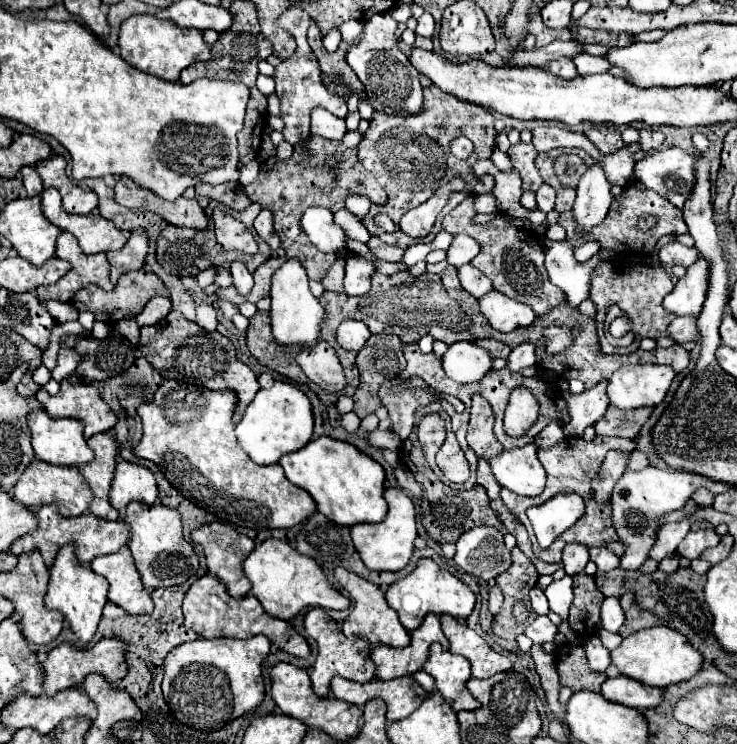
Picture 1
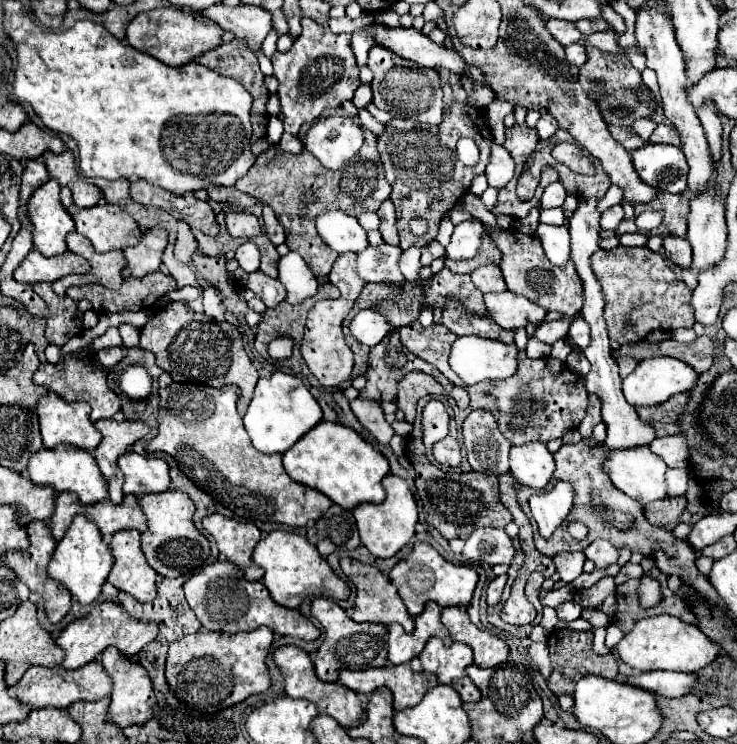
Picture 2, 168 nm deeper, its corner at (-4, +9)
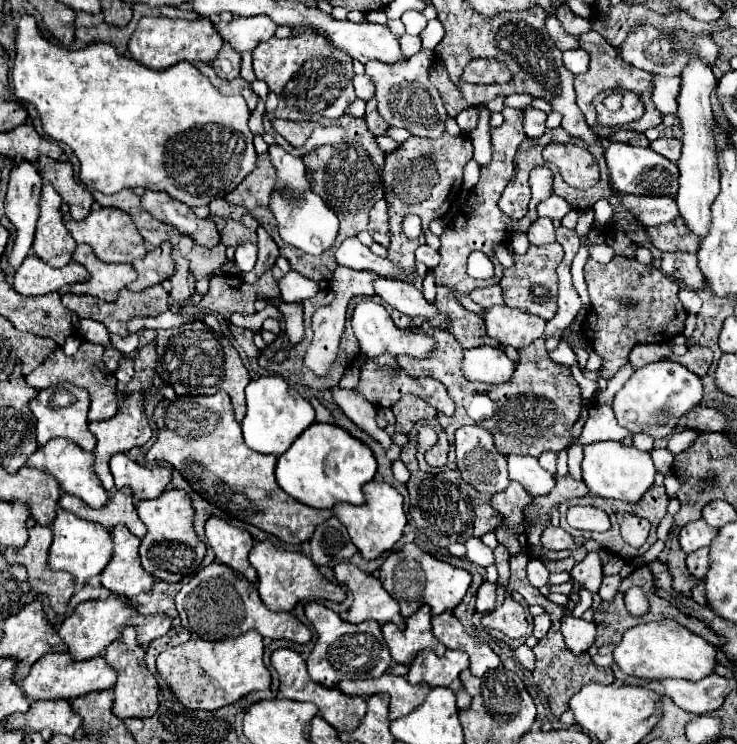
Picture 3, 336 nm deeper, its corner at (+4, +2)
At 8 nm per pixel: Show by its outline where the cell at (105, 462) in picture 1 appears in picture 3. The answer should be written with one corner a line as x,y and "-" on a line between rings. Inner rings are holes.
132,392
124,398
118,414
110,420
102,420
102,422
90,422
90,432
96,436
98,444
94,448
94,454
96,454
96,474
102,482
102,486
108,490
108,492
114,492
114,480
112,480
112,474
110,474
110,468
108,468
108,460
116,454
116,452
124,452
124,450
132,450
134,446
144,446
150,438
152,438
152,428
146,420
146,414
144,414
144,406
142,406
142,392

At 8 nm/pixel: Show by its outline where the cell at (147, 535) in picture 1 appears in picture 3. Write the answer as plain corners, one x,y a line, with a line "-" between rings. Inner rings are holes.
178,488
166,490
154,500
140,500
138,516
148,528
140,544
140,558
144,570
164,582
180,582
182,578
196,574
204,560
206,544
194,532
194,508
190,496

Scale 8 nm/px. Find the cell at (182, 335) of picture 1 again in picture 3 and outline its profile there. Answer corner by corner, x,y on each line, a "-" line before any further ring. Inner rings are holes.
194,320
190,324
170,328
170,330
158,330
156,336
156,350
158,350
158,376
164,384
172,386
176,394
216,394
224,390
232,398
236,420
242,422
246,414
246,402
244,402
244,388
250,382
250,374
244,368
236,348
232,346
230,338
222,332
216,332
208,328
202,320

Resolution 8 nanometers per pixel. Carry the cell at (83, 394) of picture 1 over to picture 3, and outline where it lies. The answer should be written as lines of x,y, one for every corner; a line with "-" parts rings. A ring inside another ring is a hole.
82,342
82,346
78,348
78,352
74,356
66,356
62,352
62,348
56,348
48,360
44,364
40,364
32,374
26,376
26,382
32,386
32,388
48,388
48,386
54,386
58,382
72,382
76,386
82,386
88,390
90,394
90,414
88,414
88,420
94,422
94,420
108,420
112,418
116,412
118,412
118,380
116,376
104,366
102,362
102,352
104,348
100,348
98,344
92,344
92,342

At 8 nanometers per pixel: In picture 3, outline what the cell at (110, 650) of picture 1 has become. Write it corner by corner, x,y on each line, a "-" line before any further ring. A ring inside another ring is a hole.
110,594
104,600
86,600
86,602
80,602
76,606
76,610
62,622
58,634
68,644
68,652
70,652
70,656
74,660
88,660
88,658
100,656
106,650
106,646
110,642
114,642
124,632
126,626
134,626
136,632
138,632
138,642
146,644
146,642
152,642
152,640
164,636
170,630
172,620
168,616
160,616
160,614
158,616
142,616
130,604
128,598

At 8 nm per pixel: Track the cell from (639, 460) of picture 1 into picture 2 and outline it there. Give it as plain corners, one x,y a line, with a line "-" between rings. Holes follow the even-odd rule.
682,435
654,439
648,447
652,453
662,457
668,467
688,467
690,453
688,453
688,447
686,447
686,441

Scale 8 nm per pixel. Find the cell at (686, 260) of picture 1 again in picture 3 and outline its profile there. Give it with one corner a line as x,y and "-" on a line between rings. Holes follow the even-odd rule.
664,252
662,254
662,270
666,276
676,278
676,282
680,282
692,290
704,290
706,288
706,280
698,268
696,254

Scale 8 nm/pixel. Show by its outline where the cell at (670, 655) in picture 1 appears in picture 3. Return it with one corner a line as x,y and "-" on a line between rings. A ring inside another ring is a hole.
660,620
628,628
614,648
614,662
620,666
624,674
638,676
644,680
664,680
664,678
700,680
714,672
716,648
708,644
702,636
684,628
682,624
674,620

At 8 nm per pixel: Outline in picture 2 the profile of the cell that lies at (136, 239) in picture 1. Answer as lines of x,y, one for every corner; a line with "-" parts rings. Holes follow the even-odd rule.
154,227
142,233
138,245
124,249
128,265
122,269
122,277
144,277
148,273
158,271
166,243
168,243
168,233
162,227

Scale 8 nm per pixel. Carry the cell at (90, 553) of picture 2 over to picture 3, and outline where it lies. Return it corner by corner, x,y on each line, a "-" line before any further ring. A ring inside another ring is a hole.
58,508
58,514
52,522
52,532
54,532
54,540
50,546
50,560
48,560
52,570
66,570
76,578
76,582
84,582
92,576
98,576
110,562
112,536
110,536
110,530
104,530
100,524
86,522

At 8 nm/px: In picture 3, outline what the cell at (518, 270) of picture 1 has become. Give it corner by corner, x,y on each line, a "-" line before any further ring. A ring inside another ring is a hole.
558,242
548,246
530,246
524,256
514,254
514,268
504,270
504,276
500,282
506,306
550,320
556,314
556,294
558,294
556,268
562,262
562,256
564,252

